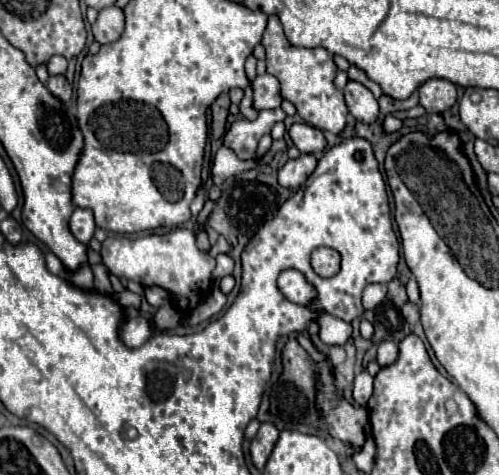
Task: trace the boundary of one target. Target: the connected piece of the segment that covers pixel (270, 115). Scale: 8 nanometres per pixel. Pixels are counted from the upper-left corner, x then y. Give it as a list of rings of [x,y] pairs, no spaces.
[[[269,109],[259,111],[255,121],[235,121],[231,129],[225,133],[225,145],[237,153],[239,159],[255,157],[257,143],[261,135],[269,133],[277,121],[283,121],[287,113],[283,109]]]

